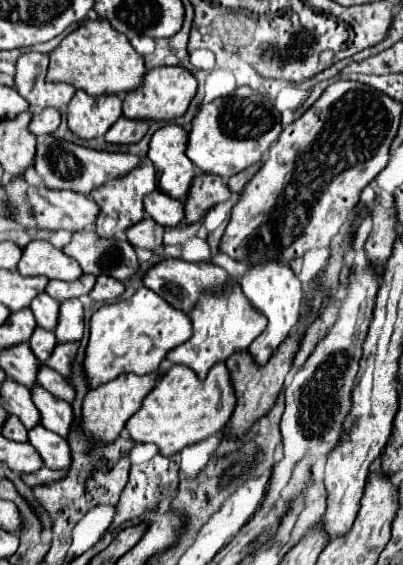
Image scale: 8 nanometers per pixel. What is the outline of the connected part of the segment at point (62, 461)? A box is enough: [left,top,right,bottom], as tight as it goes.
[29,426,71,470]

